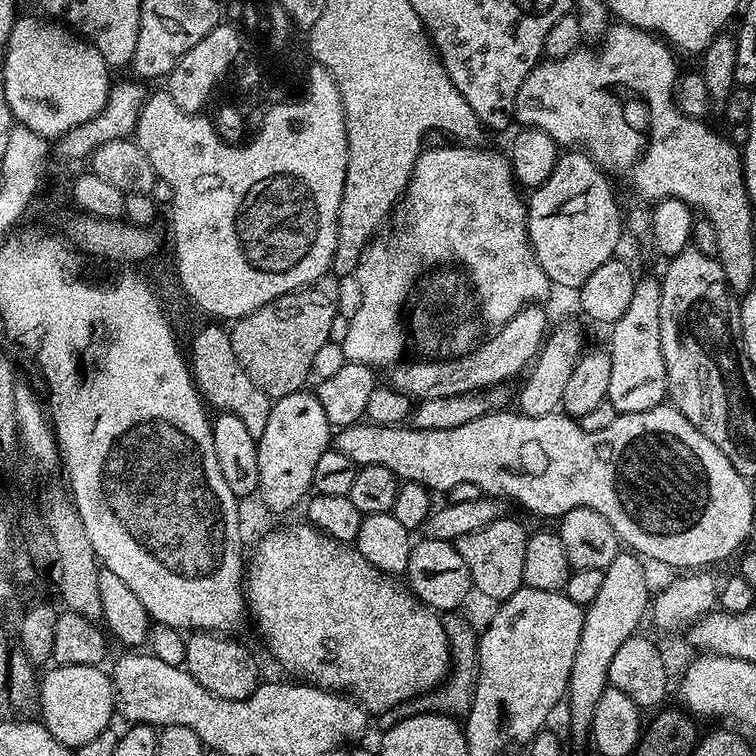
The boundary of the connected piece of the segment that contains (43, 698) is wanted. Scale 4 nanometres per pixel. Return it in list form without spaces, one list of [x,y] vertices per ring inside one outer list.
[[[56,664],[48,670],[45,676],[43,673],[38,684],[38,716],[48,727],[50,734],[58,738],[58,742],[74,750],[82,746],[82,742],[91,742],[97,734],[102,734],[102,730],[106,730],[113,723],[112,677],[100,666]]]

